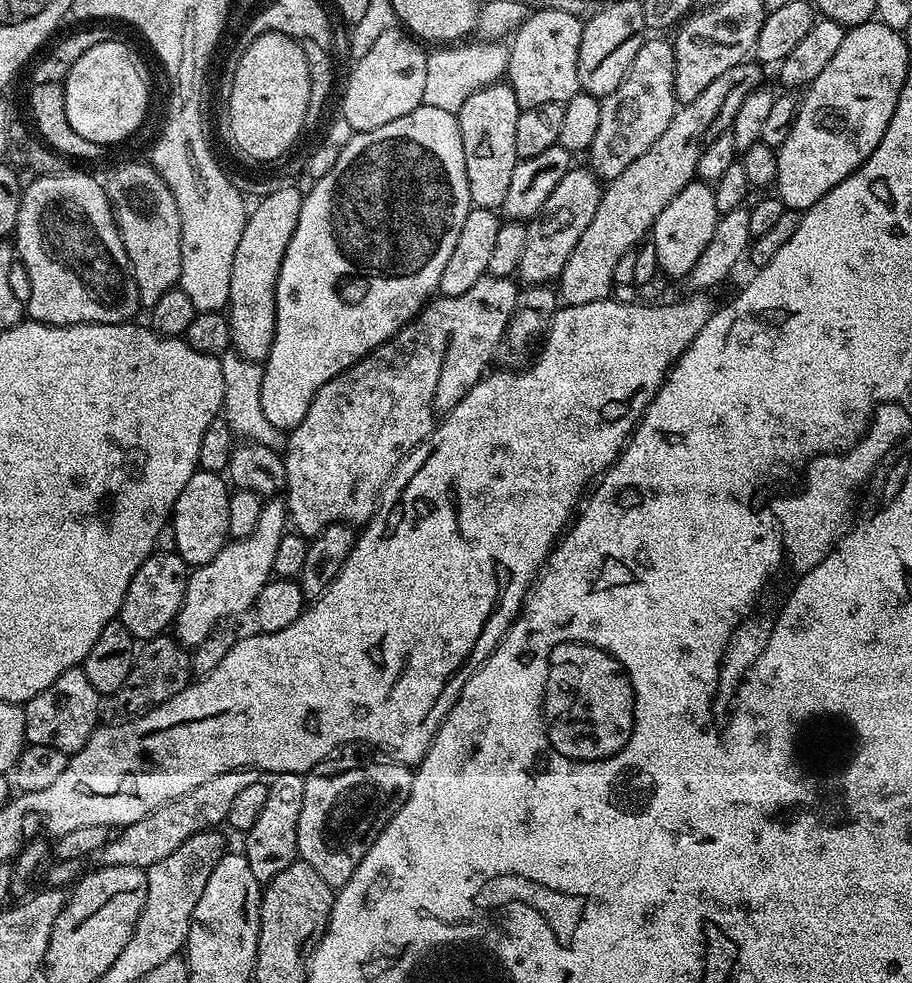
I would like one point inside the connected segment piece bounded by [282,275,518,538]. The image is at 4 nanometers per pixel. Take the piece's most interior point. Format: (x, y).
(358, 427)

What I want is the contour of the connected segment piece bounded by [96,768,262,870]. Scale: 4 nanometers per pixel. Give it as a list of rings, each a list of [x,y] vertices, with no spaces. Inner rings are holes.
[[[257,768],[236,769],[207,779],[182,798],[162,805],[138,822],[125,825],[119,831],[121,833],[118,837],[115,835],[100,849],[96,858],[97,863],[101,867],[120,865],[147,870],[151,865],[162,862],[167,855],[178,850],[178,847],[194,834],[221,827],[227,821],[231,803],[234,802],[235,796],[239,795],[239,791],[261,779],[261,771]]]

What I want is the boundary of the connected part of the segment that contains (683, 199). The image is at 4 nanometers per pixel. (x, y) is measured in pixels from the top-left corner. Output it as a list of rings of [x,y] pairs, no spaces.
[[[697,178],[692,183],[686,185],[658,214],[658,218],[652,223],[650,233],[650,243],[658,254],[660,271],[664,272],[669,278],[686,278],[690,270],[694,270],[694,262],[706,250],[706,242],[714,238],[714,226],[720,221],[722,213],[718,206],[714,206],[714,194],[712,193],[713,185],[704,183]]]

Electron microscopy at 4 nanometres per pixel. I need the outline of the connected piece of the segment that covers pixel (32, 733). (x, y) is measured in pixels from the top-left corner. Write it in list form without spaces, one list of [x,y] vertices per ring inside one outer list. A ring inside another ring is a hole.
[[[83,667],[66,670],[66,674],[58,674],[46,690],[39,692],[23,705],[24,739],[28,744],[38,746],[54,746],[54,750],[66,753],[77,752],[86,746],[90,734],[96,731],[100,716],[101,693],[90,686],[90,678],[86,678]]]

